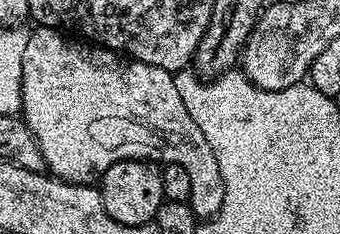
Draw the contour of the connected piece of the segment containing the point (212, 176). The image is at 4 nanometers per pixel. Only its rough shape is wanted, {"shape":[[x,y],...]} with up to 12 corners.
{"shape":[[36,27],[21,119],[90,185],[176,164],[195,217],[225,190],[174,75]]}

